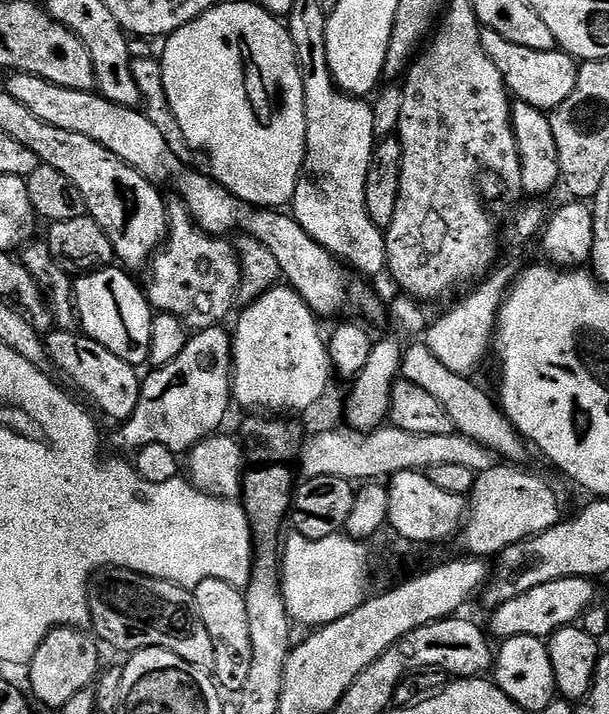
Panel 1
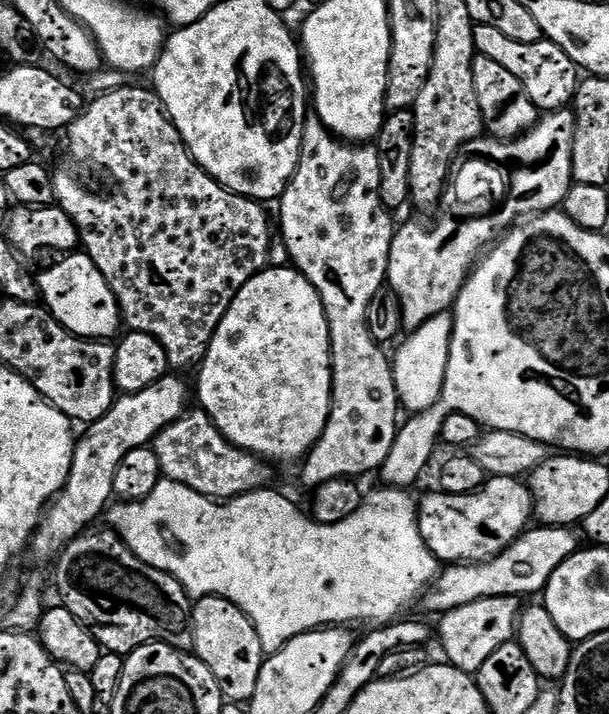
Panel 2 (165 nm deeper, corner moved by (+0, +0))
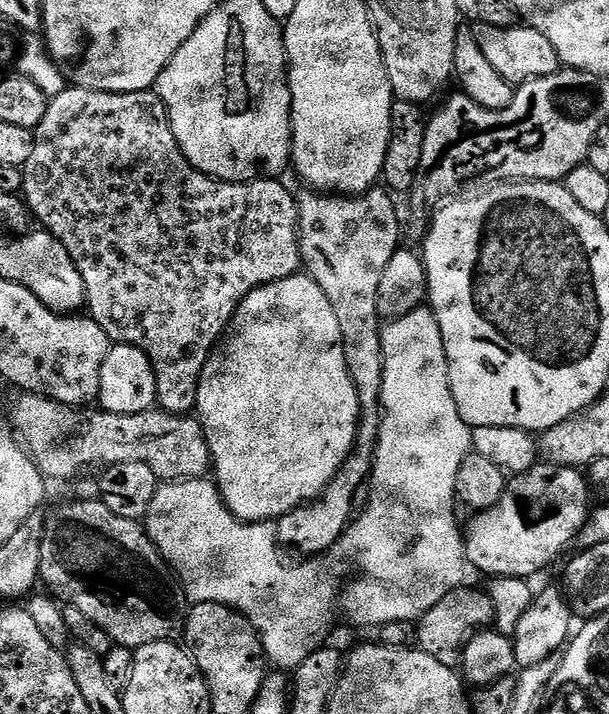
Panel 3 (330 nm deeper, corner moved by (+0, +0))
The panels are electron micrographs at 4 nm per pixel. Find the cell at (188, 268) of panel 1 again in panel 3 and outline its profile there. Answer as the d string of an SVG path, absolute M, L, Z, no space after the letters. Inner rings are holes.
M68 86L64 92L57 96L51 97L48 101L48 109L42 118L40 125L35 128L36 145L34 146L34 154L30 154L30 158L24 163L24 191L23 199L26 201L33 217L37 221L41 220L43 227L51 232L53 236L57 236L62 242L62 246L66 246L66 250L70 254L70 258L78 266L78 270L82 274L82 282L86 293L86 312L92 319L98 322L98 326L102 326L102 330L106 330L106 334L112 340L113 344L129 344L135 348L143 350L150 358L150 362L156 371L156 402L159 407L170 414L178 414L179 416L187 416L196 407L196 391L198 390L198 382L202 370L206 366L206 362L210 358L213 348L220 343L228 323L234 318L234 314L238 310L238 306L242 302L242 298L246 298L246 294L250 294L250 290L254 290L263 284L270 282L278 282L282 278L290 278L297 275L301 271L302 261L300 259L300 206L295 195L288 193L288 188L284 184L279 184L276 178L257 178L249 180L242 184L234 184L230 180L215 180L213 176L208 176L205 172L200 172L192 165L192 163L184 157L182 150L178 146L178 138L174 138L174 130L168 124L168 111L162 102L162 98L155 90L147 92L103 92L102 90L90 90L89 88L77 88Z

